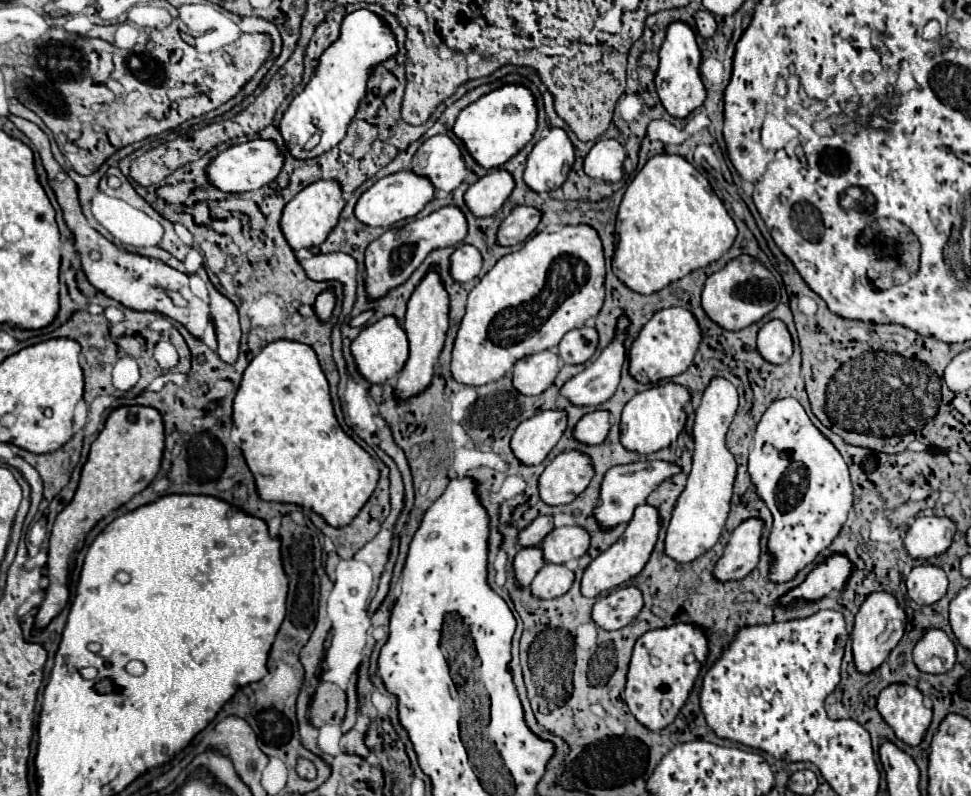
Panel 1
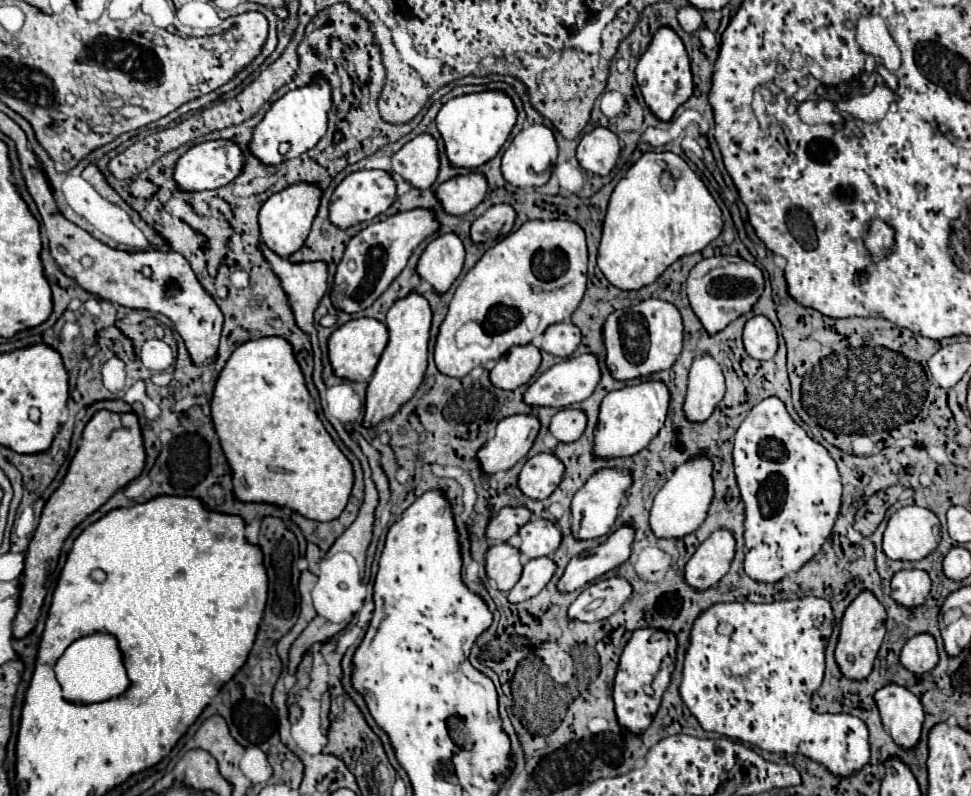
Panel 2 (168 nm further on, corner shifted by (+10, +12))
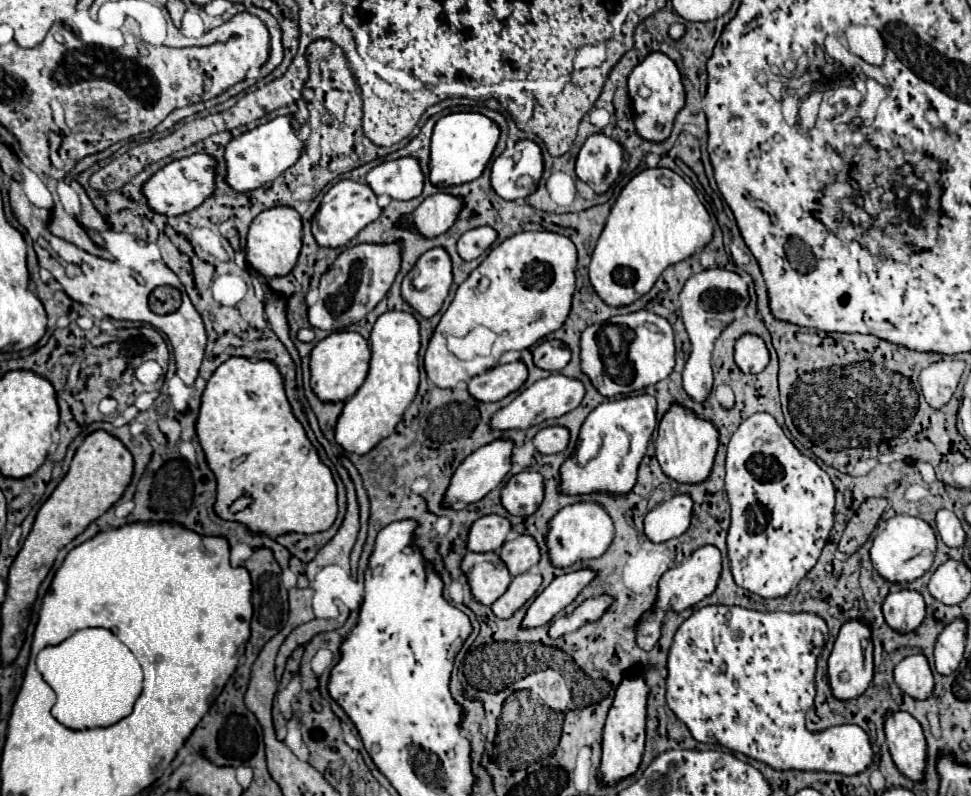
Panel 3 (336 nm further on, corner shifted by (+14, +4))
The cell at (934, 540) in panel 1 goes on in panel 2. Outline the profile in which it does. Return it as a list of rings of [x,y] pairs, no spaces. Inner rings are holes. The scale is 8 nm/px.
[[[900,507],[888,519],[882,551],[894,561],[920,561],[936,549],[940,537],[940,521],[930,509]]]

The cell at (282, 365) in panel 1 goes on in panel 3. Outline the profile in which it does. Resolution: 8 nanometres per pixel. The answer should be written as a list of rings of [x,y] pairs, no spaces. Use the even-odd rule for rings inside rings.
[[[230,357],[208,379],[202,407],[196,423],[196,433],[204,449],[206,461],[218,479],[216,513],[228,521],[244,523],[252,533],[266,533],[270,537],[282,533],[320,533],[326,531],[338,515],[336,483],[332,471],[322,463],[318,451],[306,437],[304,427],[294,417],[284,391],[284,379],[278,367],[268,359]],[[244,457],[244,461],[232,469],[232,459]],[[242,497],[252,497],[252,503],[238,513],[230,513],[230,505]]]

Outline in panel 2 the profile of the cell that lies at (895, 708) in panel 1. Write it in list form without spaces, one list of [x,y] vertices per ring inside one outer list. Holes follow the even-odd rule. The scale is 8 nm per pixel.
[[[886,685],[876,695],[876,705],[880,709],[882,723],[892,735],[894,743],[904,749],[914,749],[920,741],[924,709],[920,699],[900,685]]]

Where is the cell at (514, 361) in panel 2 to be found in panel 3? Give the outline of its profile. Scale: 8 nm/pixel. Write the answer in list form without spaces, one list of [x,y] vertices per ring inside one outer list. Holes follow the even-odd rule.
[[[522,361],[498,365],[468,381],[468,391],[478,401],[500,401],[508,393],[518,391],[528,377],[528,369]]]

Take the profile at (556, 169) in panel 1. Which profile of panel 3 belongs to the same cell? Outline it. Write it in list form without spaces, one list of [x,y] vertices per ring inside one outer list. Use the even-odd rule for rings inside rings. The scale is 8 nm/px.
[[[522,139],[492,163],[492,187],[502,199],[524,199],[538,189],[542,171],[544,159],[540,145],[532,139]]]

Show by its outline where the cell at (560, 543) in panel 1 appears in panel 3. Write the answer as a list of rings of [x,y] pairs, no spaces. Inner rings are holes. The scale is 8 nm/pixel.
[[[518,535],[506,541],[500,549],[500,557],[506,563],[510,575],[520,575],[540,561],[540,547],[532,535]]]

